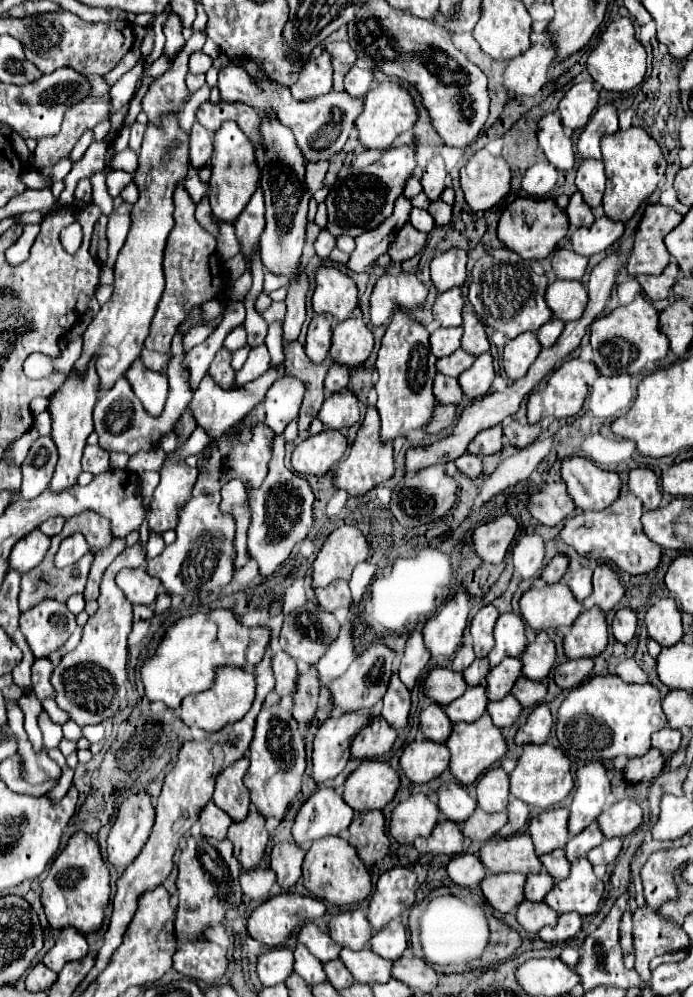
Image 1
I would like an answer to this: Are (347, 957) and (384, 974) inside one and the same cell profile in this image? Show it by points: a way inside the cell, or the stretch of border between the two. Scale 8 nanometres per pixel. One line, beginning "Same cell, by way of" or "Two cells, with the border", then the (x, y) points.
Same cell, by way of (368, 962)

